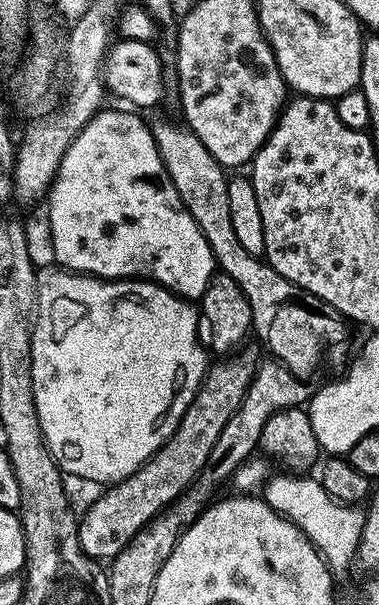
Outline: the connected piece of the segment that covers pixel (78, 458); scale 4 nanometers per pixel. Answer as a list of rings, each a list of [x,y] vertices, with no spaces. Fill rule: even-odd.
[[[62,268],[38,270],[39,303],[35,311],[35,324],[31,330],[31,358],[33,359],[33,399],[37,407],[37,419],[41,423],[47,450],[64,474],[72,473],[83,481],[96,481],[99,487],[110,487],[133,475],[177,431],[189,403],[197,395],[209,368],[208,350],[199,342],[201,337],[201,313],[190,300],[178,297],[163,285],[146,279],[104,279]]]

